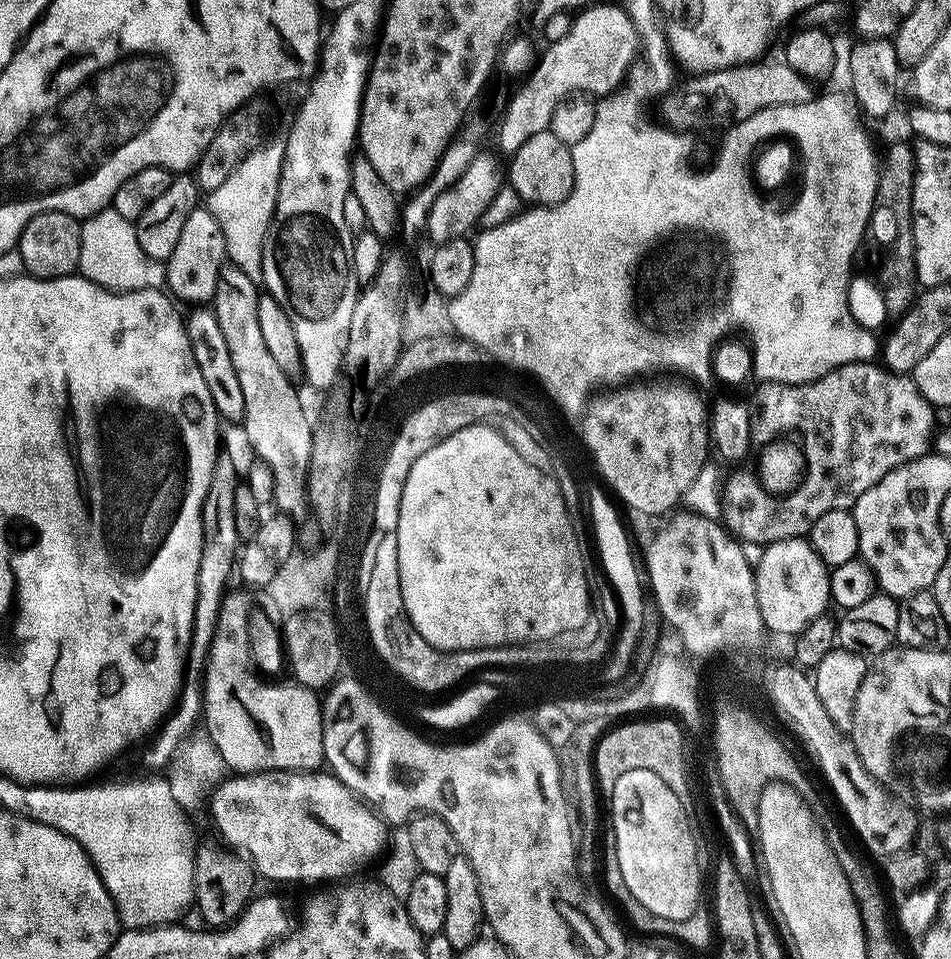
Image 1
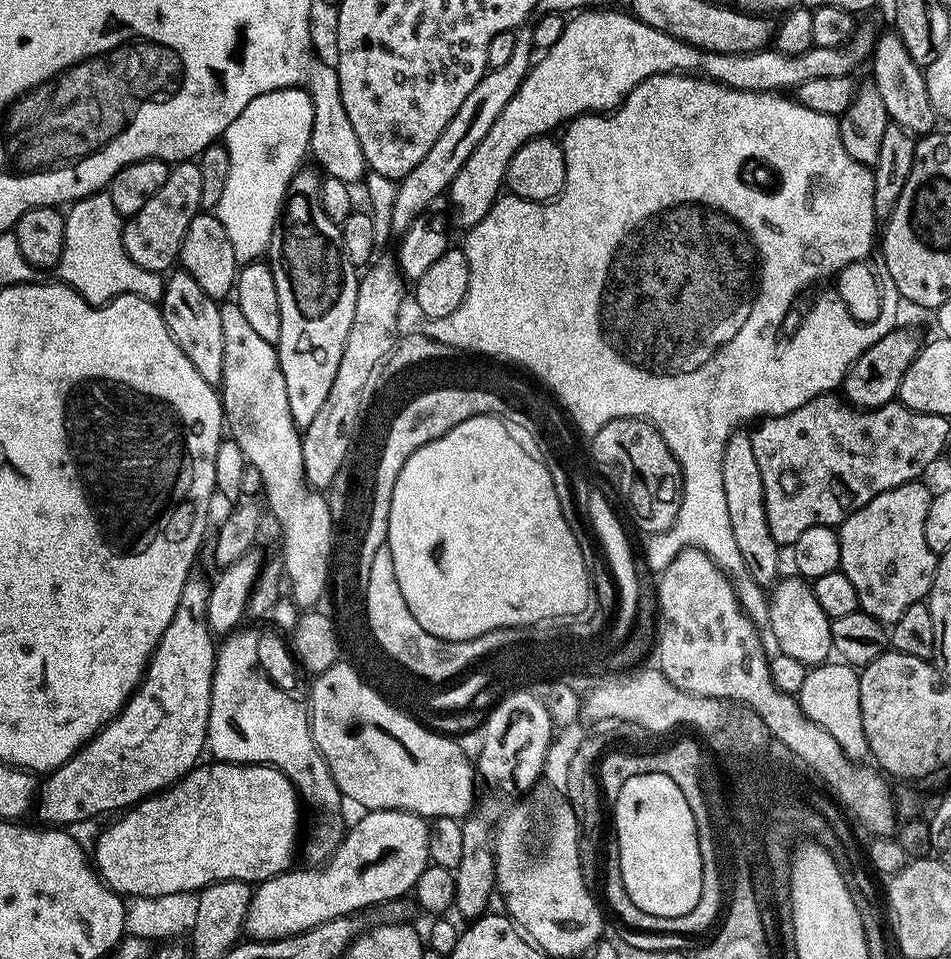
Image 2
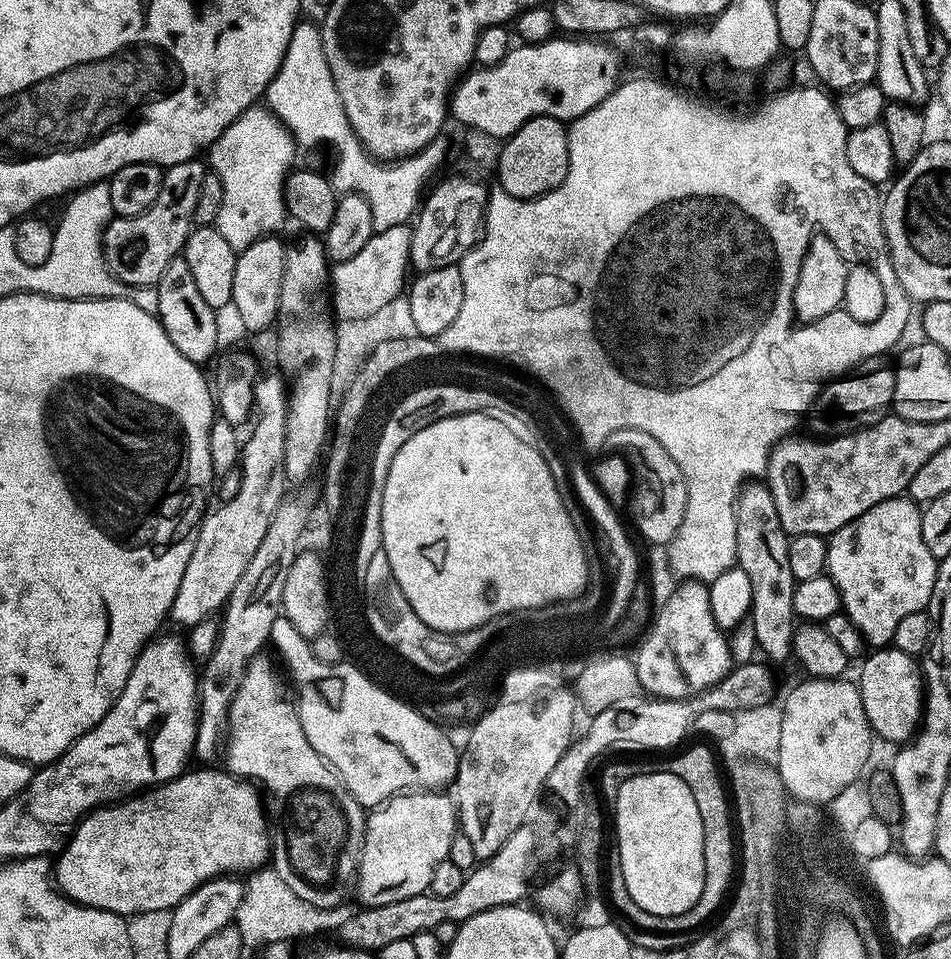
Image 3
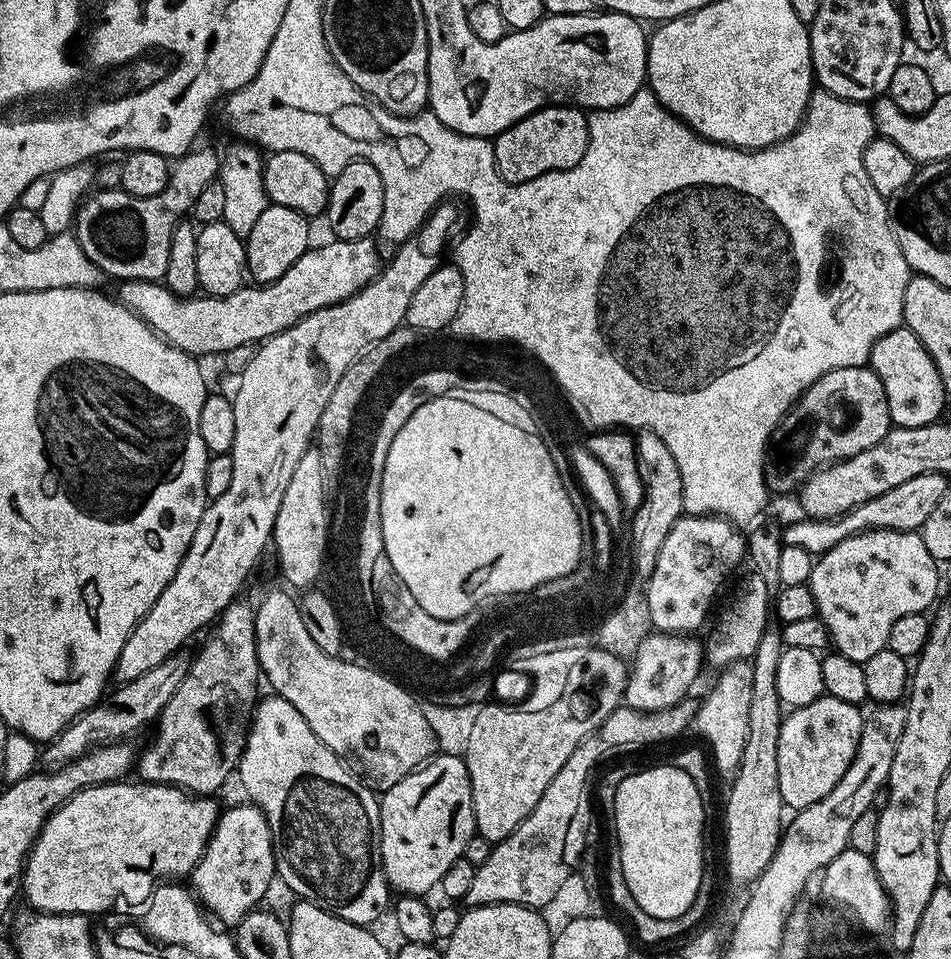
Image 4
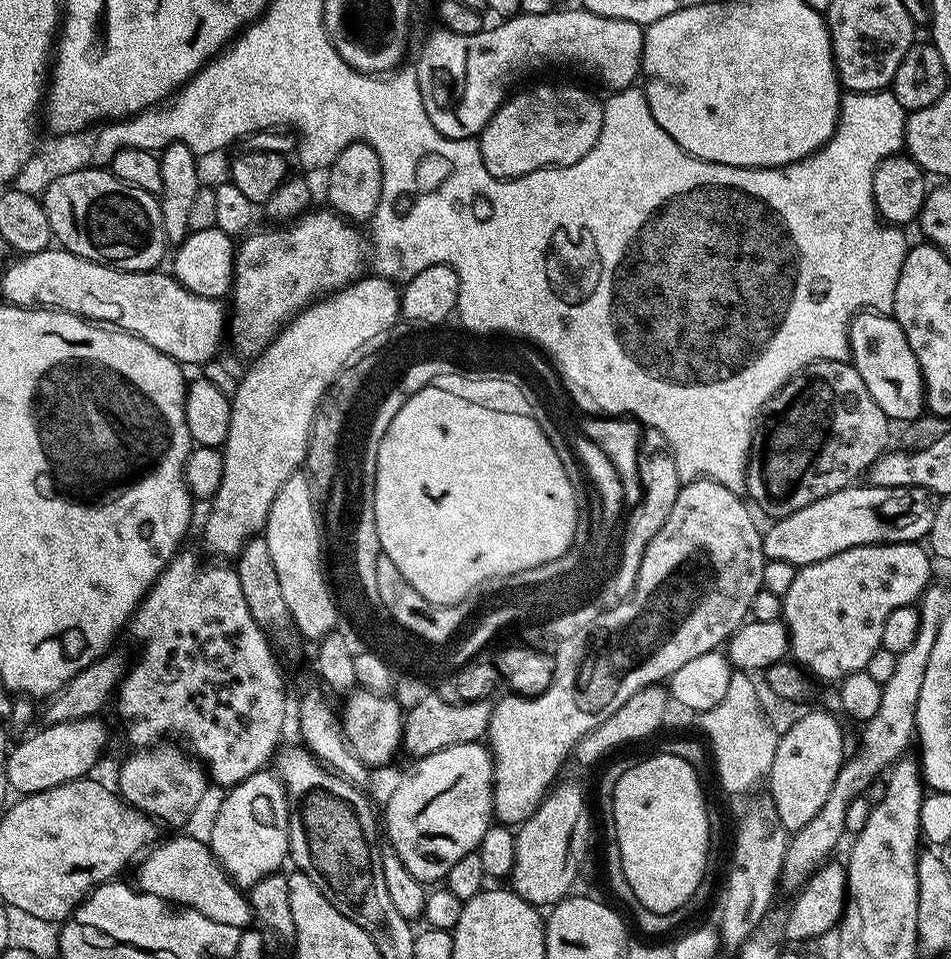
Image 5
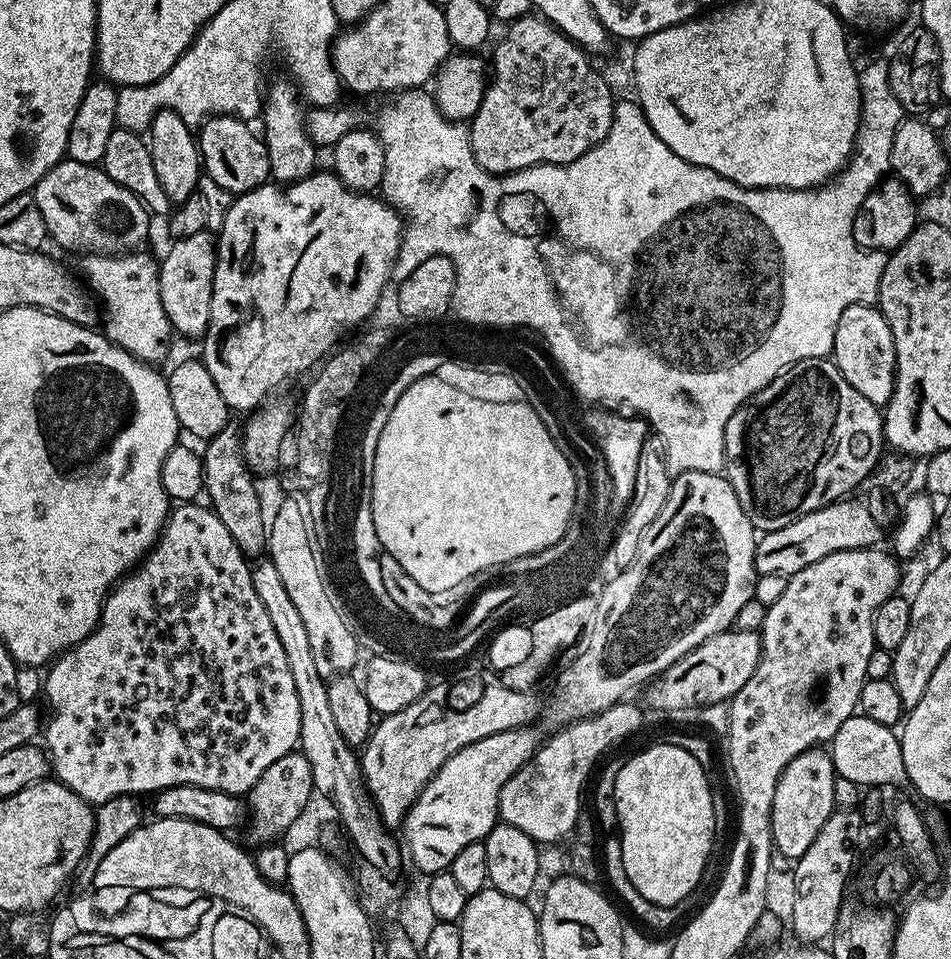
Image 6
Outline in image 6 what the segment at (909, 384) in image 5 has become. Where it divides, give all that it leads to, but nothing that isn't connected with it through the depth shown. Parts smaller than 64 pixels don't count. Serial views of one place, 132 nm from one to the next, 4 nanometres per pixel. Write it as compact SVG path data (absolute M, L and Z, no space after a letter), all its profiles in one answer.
M851 304L842 310L842 318L838 318L838 330L834 330L831 359L835 360L842 378L846 378L846 382L850 382L858 394L877 406L888 403L892 389L896 386L896 351L894 334L890 334L890 326L879 307Z

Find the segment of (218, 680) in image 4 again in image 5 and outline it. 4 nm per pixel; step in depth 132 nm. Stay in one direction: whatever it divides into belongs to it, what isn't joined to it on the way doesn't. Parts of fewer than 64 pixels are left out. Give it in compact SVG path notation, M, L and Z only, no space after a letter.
M157 742L151 748L133 751L133 756L121 762L114 788L120 799L132 808L145 812L161 825L173 824L176 830L180 830L185 827L190 814L202 800L202 794L209 788L210 780L199 763L191 764L190 761L183 760L174 749L163 748L162 745L163 743Z

